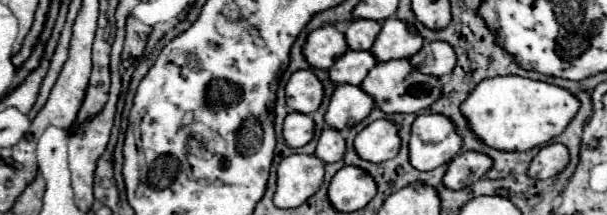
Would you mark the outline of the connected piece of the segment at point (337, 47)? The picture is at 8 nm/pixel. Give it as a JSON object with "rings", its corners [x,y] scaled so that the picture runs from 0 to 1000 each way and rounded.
{"rings":[[[545,112],[512,149],[499,205],[499,260],[509,288],[509,307],[529,316],[529,326],[545,316],[545,298],[572,233],[575,223],[565,149],[558,149]]]}

